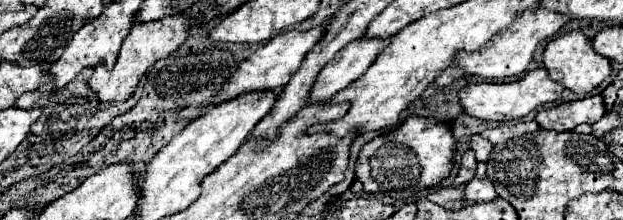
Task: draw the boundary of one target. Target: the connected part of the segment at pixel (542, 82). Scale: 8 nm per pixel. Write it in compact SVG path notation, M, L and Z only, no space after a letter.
M533 69L523 79L513 81L513 83L471 83L471 85L465 85L459 93L459 99L461 99L463 109L471 117L487 119L487 121L513 121L513 119L527 117L543 103L551 103L551 101L561 99L561 93L563 93L563 85L555 83L549 77L547 69Z

